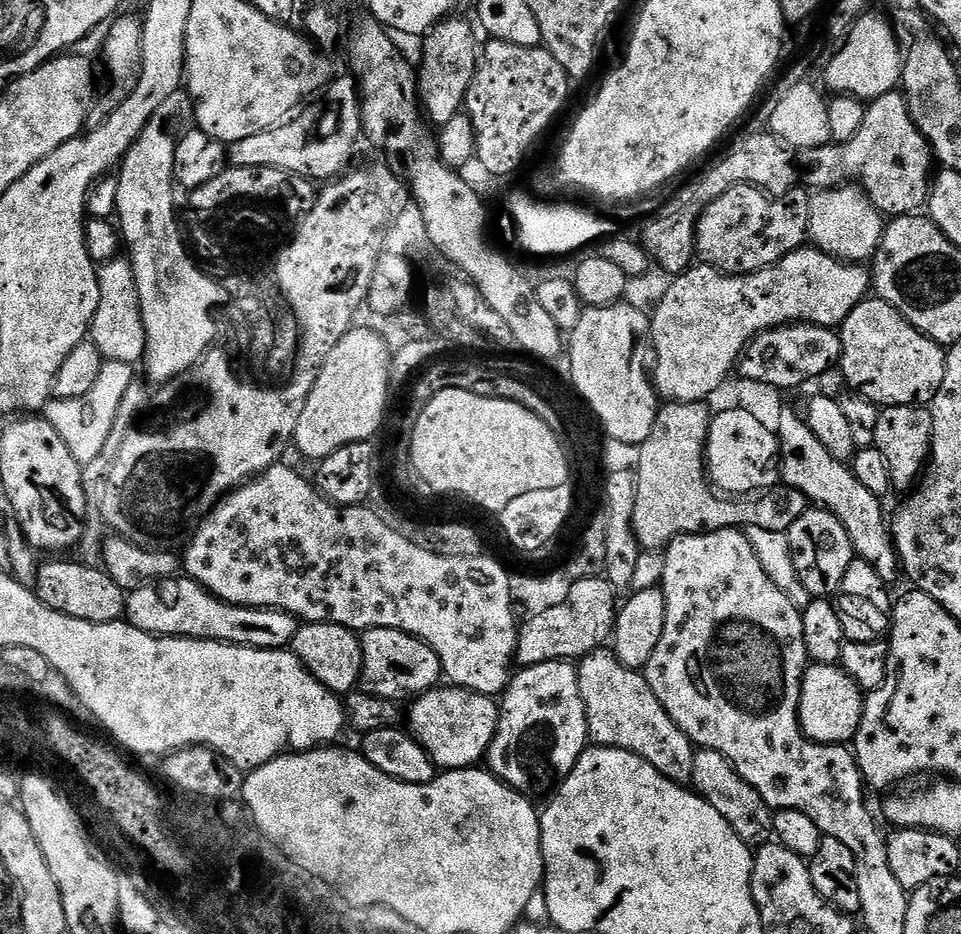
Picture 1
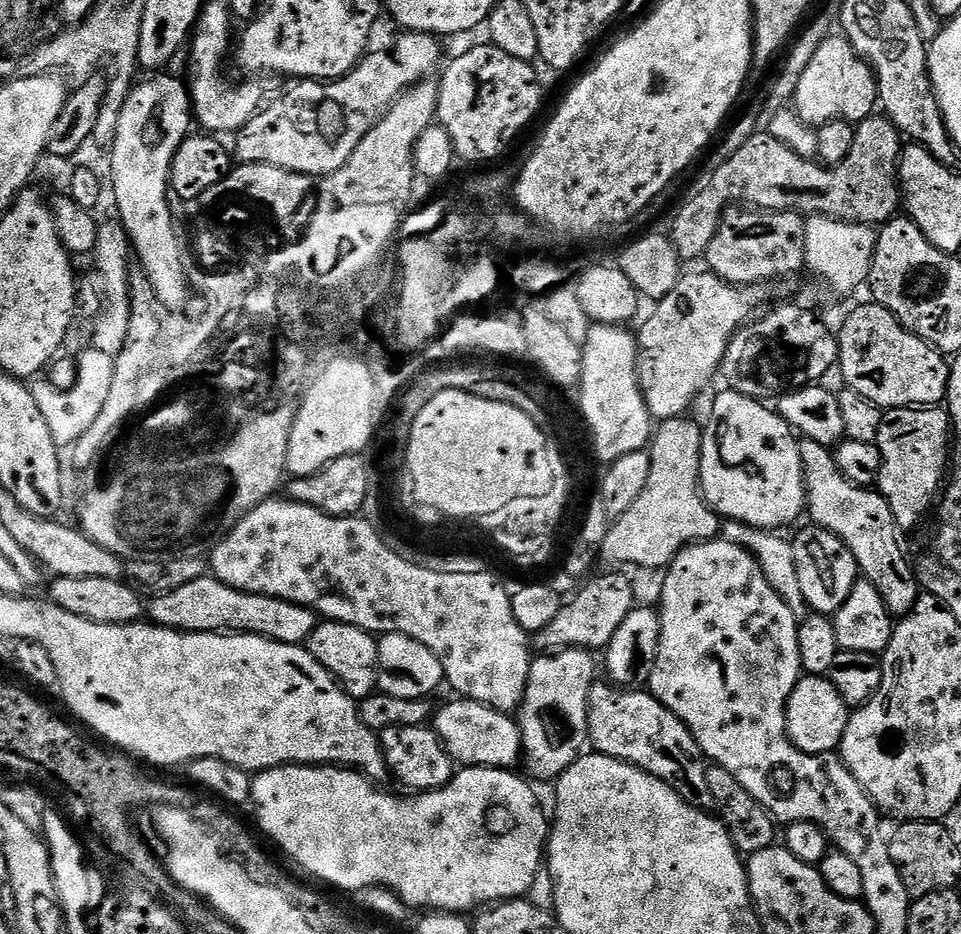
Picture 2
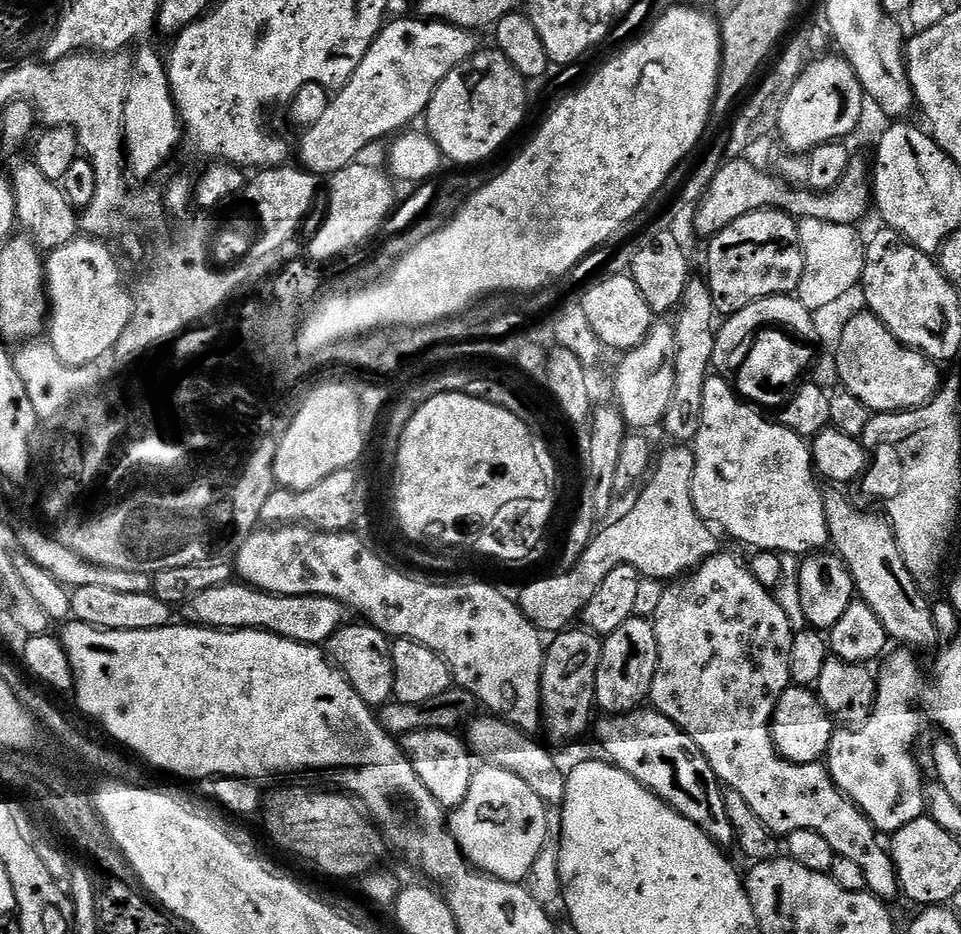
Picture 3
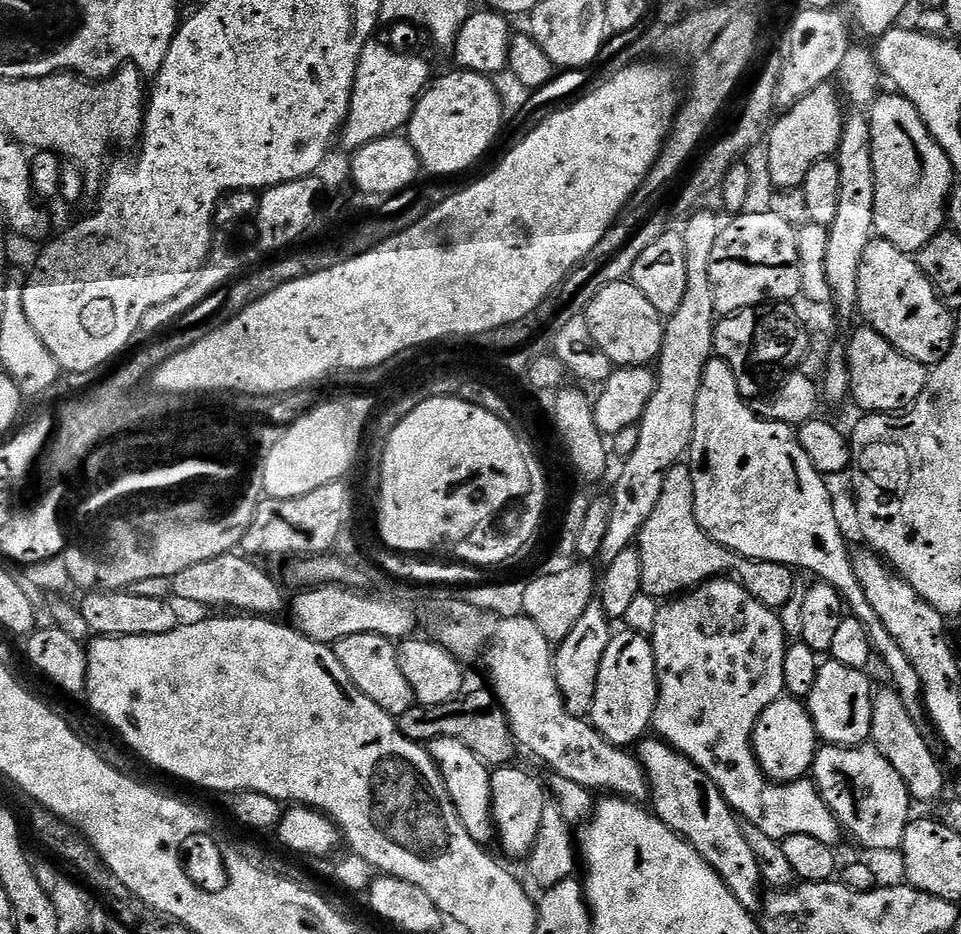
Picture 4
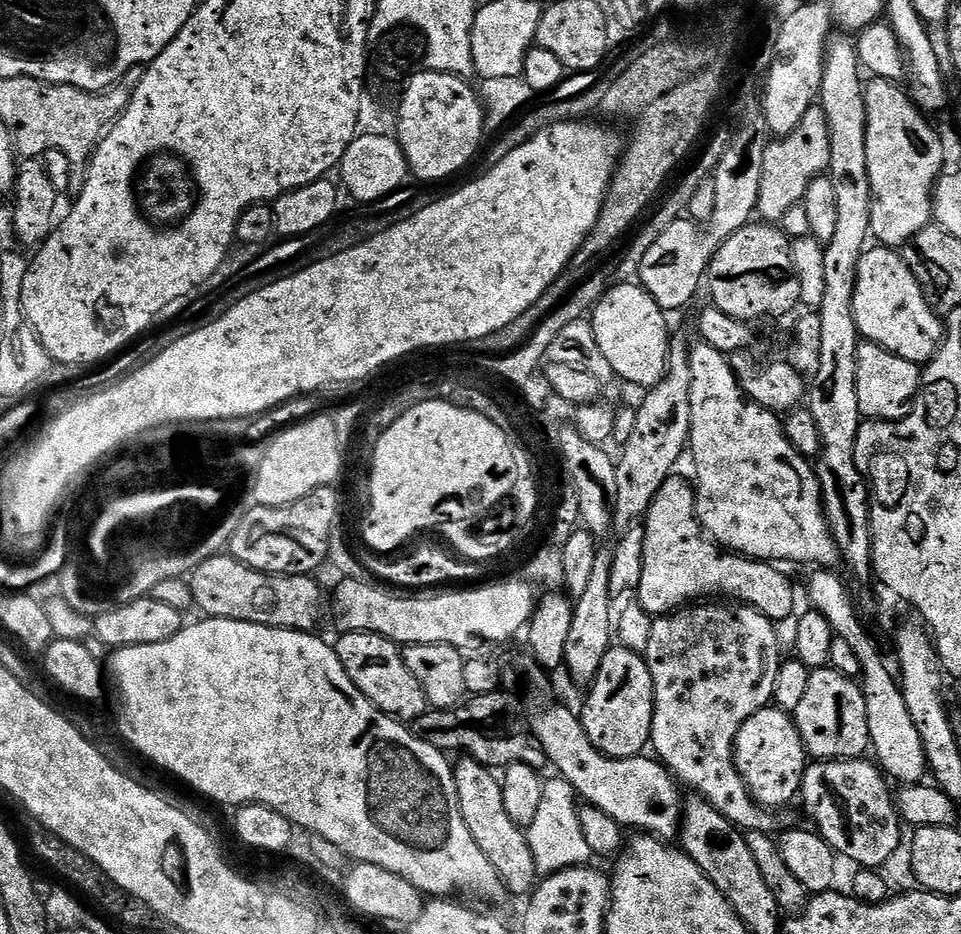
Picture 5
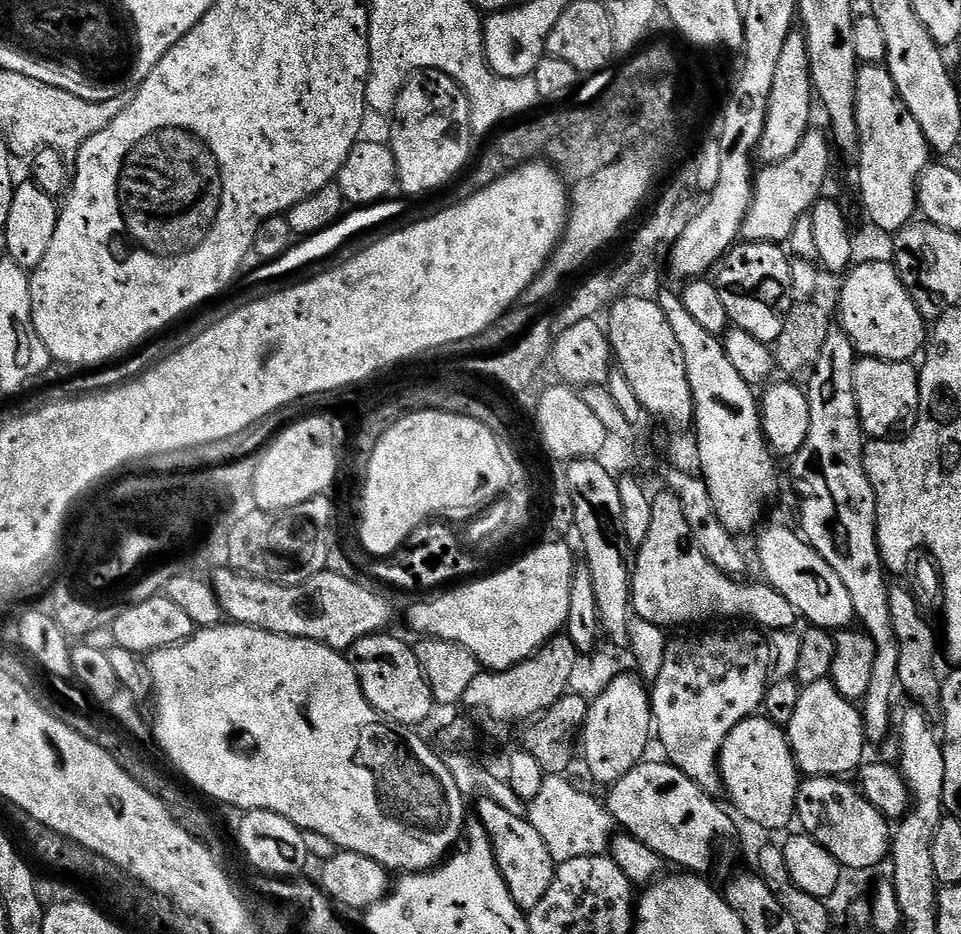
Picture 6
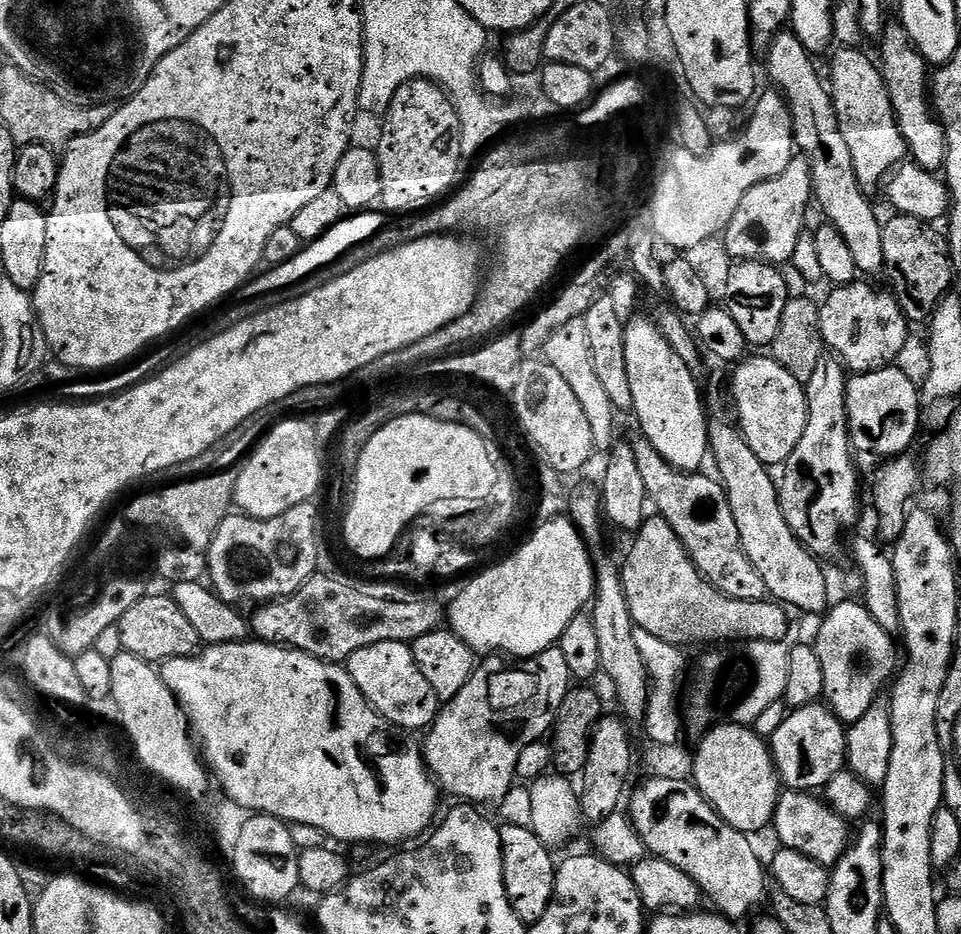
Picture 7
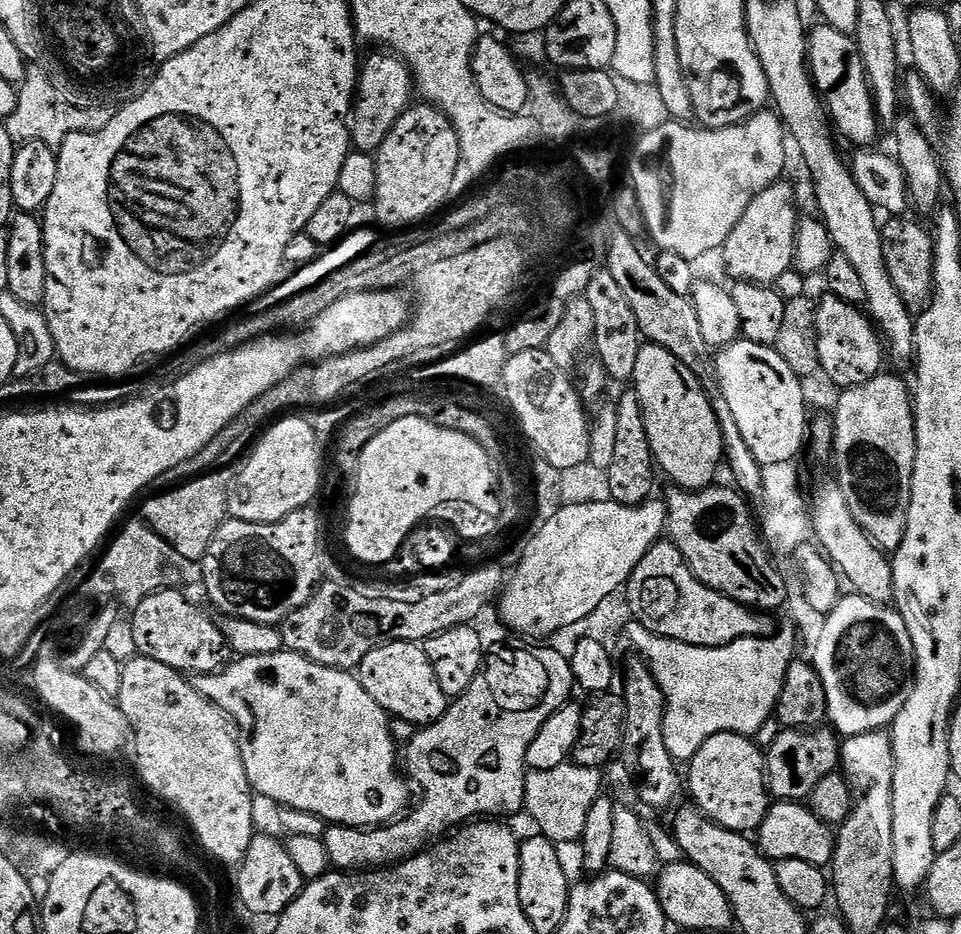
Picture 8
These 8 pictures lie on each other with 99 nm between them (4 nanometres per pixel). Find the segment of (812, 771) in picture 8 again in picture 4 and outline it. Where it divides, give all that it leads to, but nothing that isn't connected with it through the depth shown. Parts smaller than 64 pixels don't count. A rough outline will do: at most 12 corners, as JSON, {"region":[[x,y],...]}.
{"region":[[828,658],[806,703],[825,745],[872,734],[867,671]]}

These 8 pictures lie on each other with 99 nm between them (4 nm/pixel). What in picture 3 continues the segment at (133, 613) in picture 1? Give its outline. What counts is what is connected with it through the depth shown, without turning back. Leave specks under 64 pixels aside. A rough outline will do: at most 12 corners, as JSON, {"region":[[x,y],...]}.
{"region":[[243,582],[194,594],[202,628],[259,630],[327,645],[346,622],[334,598],[279,596]]}

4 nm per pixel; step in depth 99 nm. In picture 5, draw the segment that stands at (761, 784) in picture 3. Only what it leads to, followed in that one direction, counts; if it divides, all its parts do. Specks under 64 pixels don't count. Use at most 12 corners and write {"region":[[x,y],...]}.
{"region":[[739,602],[657,616],[650,748],[745,833],[736,769],[776,694],[776,624]]}

